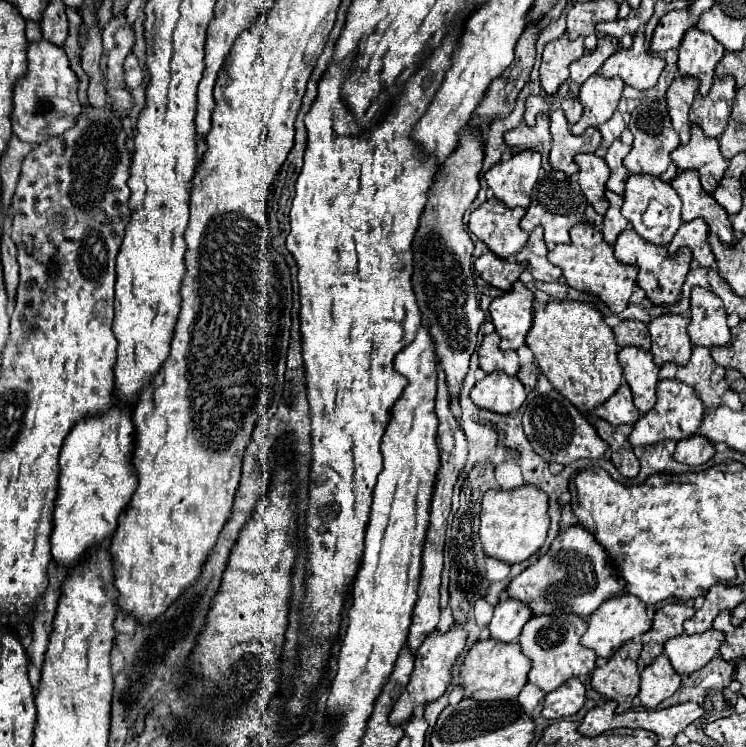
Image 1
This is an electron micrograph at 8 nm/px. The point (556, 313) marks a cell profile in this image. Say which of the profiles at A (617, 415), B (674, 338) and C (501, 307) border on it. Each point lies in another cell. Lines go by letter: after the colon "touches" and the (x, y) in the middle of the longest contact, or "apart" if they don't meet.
A: touches (608, 398)
B: touches (649, 337)
C: touches (531, 323)

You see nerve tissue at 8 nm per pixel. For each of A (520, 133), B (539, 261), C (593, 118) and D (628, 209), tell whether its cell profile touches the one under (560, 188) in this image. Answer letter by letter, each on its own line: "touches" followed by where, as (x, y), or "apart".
A: apart
B: touches (543, 235)
C: apart
D: apart

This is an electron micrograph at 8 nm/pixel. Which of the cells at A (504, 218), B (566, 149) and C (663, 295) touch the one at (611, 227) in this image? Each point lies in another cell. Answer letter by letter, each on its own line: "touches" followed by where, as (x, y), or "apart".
A: apart
B: apart
C: touches (619, 235)

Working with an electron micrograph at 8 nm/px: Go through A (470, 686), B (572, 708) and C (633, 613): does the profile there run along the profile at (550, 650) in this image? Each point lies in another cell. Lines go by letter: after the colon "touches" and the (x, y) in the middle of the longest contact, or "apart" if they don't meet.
A: touches (526, 657)
B: touches (562, 683)
C: touches (583, 645)

